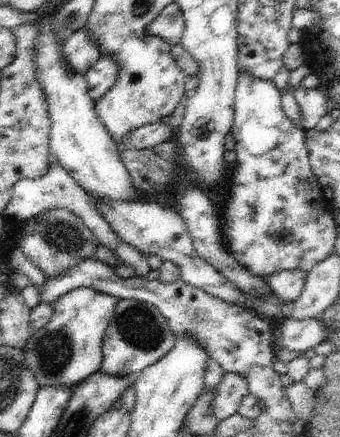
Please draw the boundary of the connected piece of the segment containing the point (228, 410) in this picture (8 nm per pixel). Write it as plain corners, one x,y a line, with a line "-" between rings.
226,372
220,384
220,394
212,404
212,414
225,421
239,413
246,397
251,394
250,382
244,374

